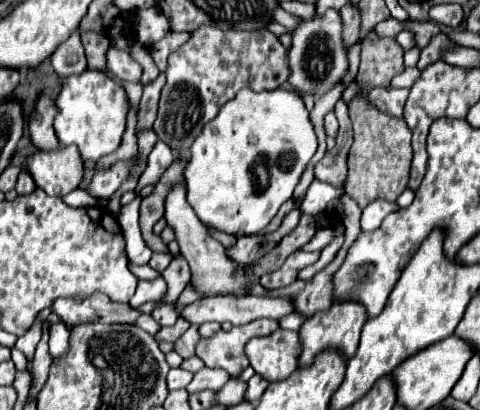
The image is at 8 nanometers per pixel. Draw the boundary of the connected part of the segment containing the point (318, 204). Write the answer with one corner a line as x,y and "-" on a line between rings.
313,180
309,190
307,190
305,200
301,202
301,210
303,210
303,214
311,214
311,216
321,214
321,212
325,212
327,202
331,202
339,194
341,192
337,188
333,188
331,184
321,182
321,180

